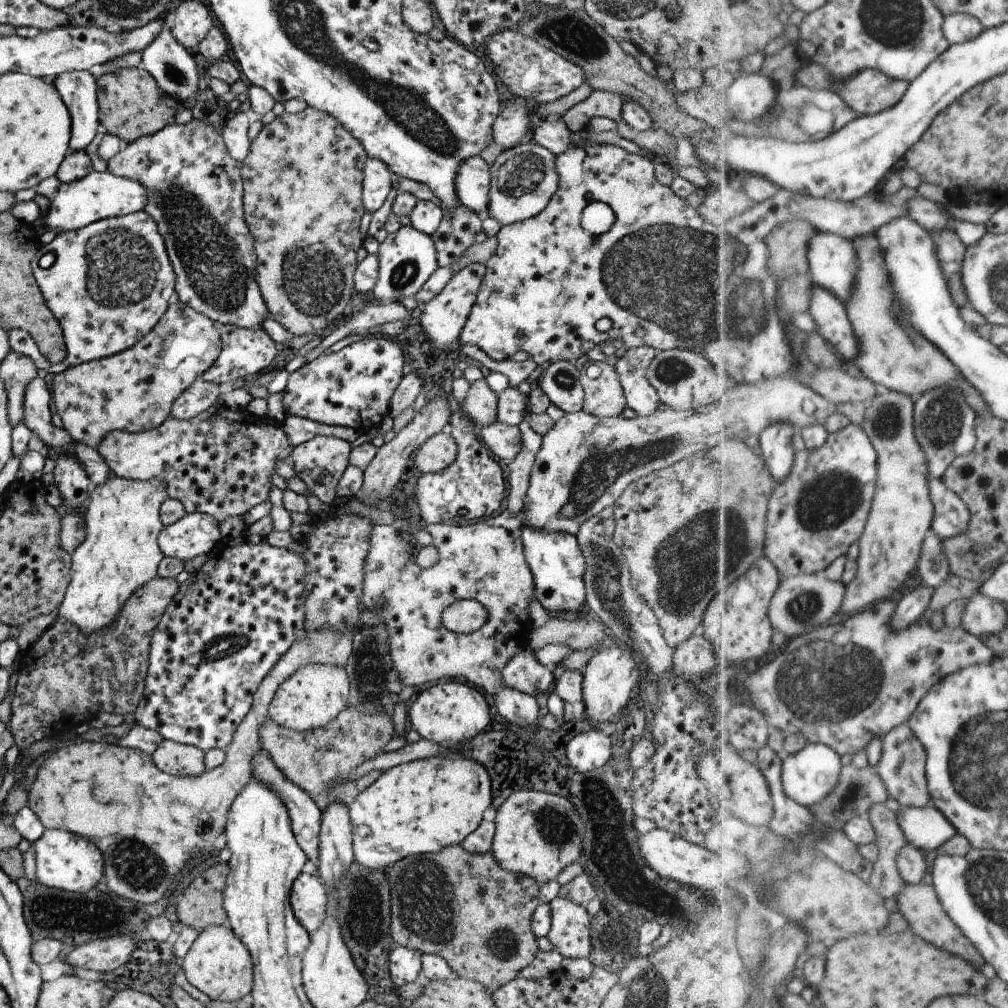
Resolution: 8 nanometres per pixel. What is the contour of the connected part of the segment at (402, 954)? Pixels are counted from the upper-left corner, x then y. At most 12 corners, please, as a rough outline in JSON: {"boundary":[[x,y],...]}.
{"boundary":[[398,945],[389,952],[396,988],[421,979],[421,952]]}

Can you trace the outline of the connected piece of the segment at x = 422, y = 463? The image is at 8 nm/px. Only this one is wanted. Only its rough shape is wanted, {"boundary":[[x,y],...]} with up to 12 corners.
{"boundary":[[446,431],[431,436],[413,456],[421,475],[445,470],[457,456]]}

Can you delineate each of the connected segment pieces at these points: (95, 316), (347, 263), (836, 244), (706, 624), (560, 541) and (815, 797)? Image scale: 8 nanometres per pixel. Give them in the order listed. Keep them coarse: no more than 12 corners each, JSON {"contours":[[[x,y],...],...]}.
{"contours":[[[144,211],[57,233],[30,270],[62,329],[59,374],[128,350],[175,298]],[[306,107],[242,161],[255,282],[293,336],[354,293],[368,156]],[[817,231],[808,244],[814,284],[843,302],[859,268],[853,241]],[[763,556],[720,588],[699,624],[721,662],[771,650],[782,579]],[[521,521],[533,597],[548,612],[585,610],[573,534]],[[825,743],[784,755],[784,791],[820,805],[840,784],[841,755]]]}

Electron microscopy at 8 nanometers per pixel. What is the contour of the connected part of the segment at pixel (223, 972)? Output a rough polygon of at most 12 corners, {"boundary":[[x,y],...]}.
{"boundary":[[224,923],[203,928],[181,960],[209,999],[250,995],[245,946]]}

